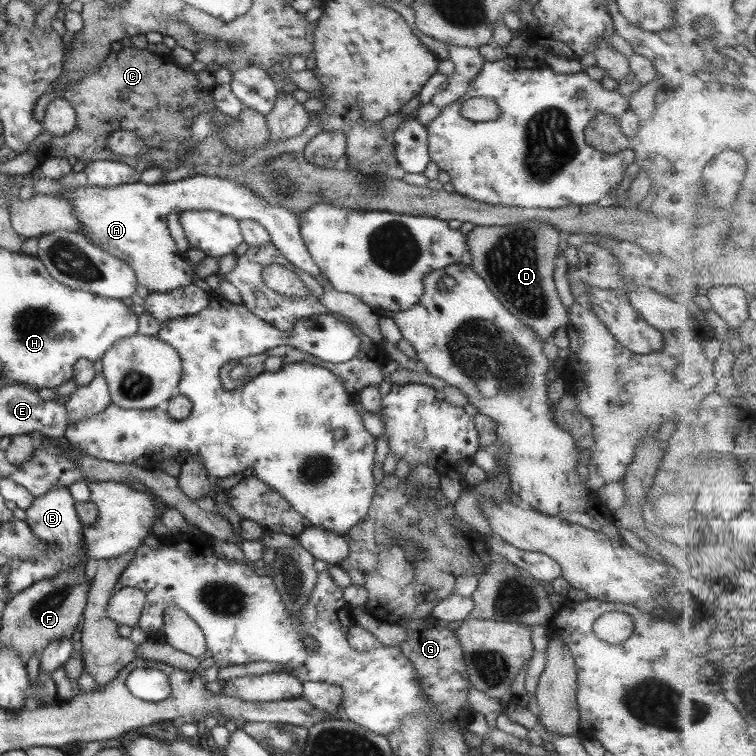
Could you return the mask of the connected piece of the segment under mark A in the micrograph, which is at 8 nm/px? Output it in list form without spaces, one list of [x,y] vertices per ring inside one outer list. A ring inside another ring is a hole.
[[[38,172],[32,177],[32,187],[34,194],[64,196],[73,216],[82,226],[84,237],[93,246],[122,260],[133,271],[137,285],[149,293],[165,293],[193,284],[193,266],[177,251],[165,223],[167,214],[189,209],[214,210],[232,216],[236,221],[249,219],[258,222],[270,236],[269,244],[290,262],[290,266],[304,278],[313,277],[320,284],[318,274],[321,272],[303,244],[295,214],[281,206],[263,202],[245,185],[237,184],[233,179],[194,174],[166,183],[143,184],[137,181],[117,186],[87,185],[64,189],[59,181],[45,178]]]

